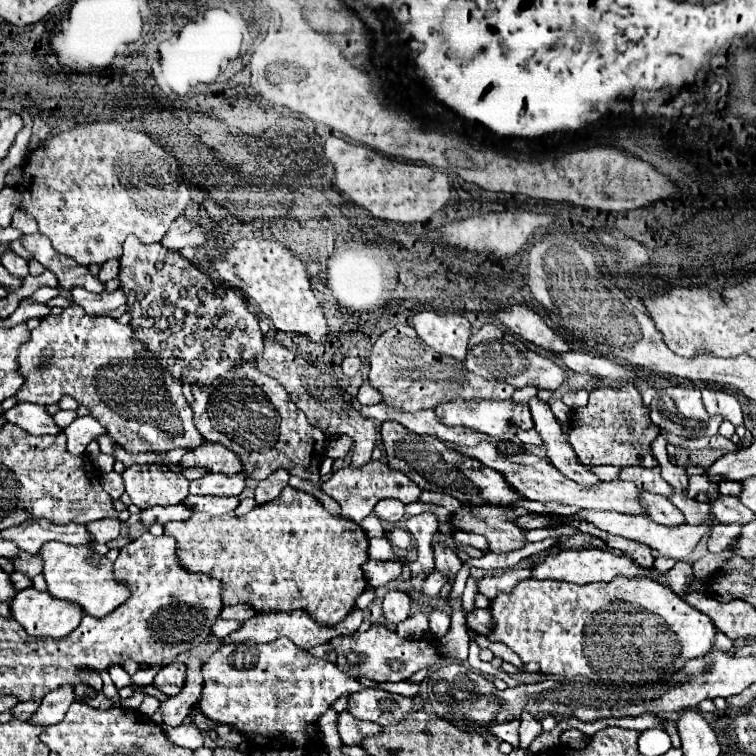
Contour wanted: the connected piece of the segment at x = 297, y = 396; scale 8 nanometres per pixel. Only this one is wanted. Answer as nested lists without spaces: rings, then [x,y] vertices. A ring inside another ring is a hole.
[[[265,340],[265,350],[261,356],[257,356],[257,368],[275,378],[291,396],[291,400],[305,412],[311,424],[321,428],[326,435],[349,434],[353,438],[353,454],[351,454],[351,464],[353,468],[361,468],[371,460],[371,452],[375,448],[375,422],[369,418],[363,418],[357,408],[353,408],[351,396],[343,392],[341,384],[337,378],[333,378],[327,372],[317,370],[315,366],[307,364],[303,358],[295,356],[291,350],[283,348],[281,344],[273,340]]]

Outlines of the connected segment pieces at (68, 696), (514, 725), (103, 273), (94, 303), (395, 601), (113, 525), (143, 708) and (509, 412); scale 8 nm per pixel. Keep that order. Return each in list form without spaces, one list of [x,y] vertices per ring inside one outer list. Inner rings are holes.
[[[69,684],[45,694],[37,712],[31,714],[29,724],[35,724],[39,728],[47,728],[51,724],[57,724],[59,720],[63,720],[71,702],[75,702],[75,696],[73,696],[73,688]]]
[[[511,720],[511,722],[507,722],[507,724],[493,726],[489,732],[493,732],[497,738],[509,742],[513,748],[519,746],[519,720]]]
[[[107,260],[107,264],[103,264],[101,270],[99,270],[99,280],[103,284],[113,280],[117,276],[117,270],[119,270],[119,260]]]
[[[73,288],[69,294],[71,294],[71,300],[77,302],[87,314],[105,314],[125,304],[125,296],[121,290],[91,294],[83,288]]]
[[[387,592],[383,598],[383,614],[391,624],[399,624],[405,618],[409,618],[411,610],[411,598],[405,592]]]
[[[99,520],[99,522],[87,524],[85,528],[91,536],[91,544],[105,544],[107,540],[113,540],[119,536],[121,522],[119,520]]]
[[[146,696],[144,701],[139,707],[139,712],[145,714],[146,716],[151,717],[160,706],[160,701],[153,696]]]
[[[451,402],[435,408],[437,418],[447,426],[463,426],[473,428],[477,432],[485,432],[491,436],[499,436],[503,440],[513,438],[511,426],[519,426],[523,430],[533,428],[533,420],[527,404],[507,402]]]

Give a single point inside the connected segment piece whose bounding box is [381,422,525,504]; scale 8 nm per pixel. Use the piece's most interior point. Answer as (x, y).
(431, 464)

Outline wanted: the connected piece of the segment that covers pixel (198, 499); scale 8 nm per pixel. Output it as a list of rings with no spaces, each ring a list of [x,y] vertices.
[[[189,494],[183,504],[191,512],[203,512],[209,516],[221,516],[237,508],[239,498],[237,496],[193,496]]]

